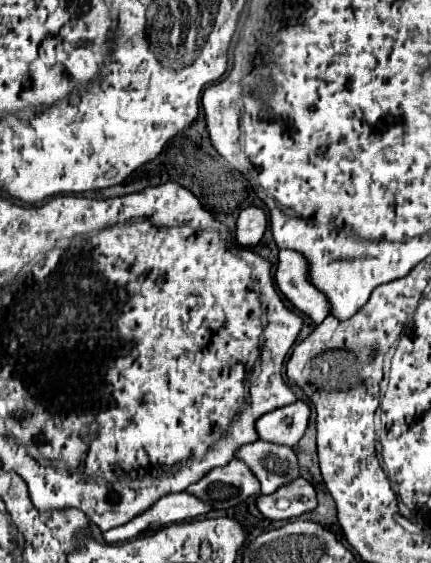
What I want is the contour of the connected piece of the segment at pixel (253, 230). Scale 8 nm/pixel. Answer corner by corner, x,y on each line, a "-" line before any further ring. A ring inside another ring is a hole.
249,206
239,214
235,238
243,246
255,246
263,238
265,228
267,228
267,216
263,208

